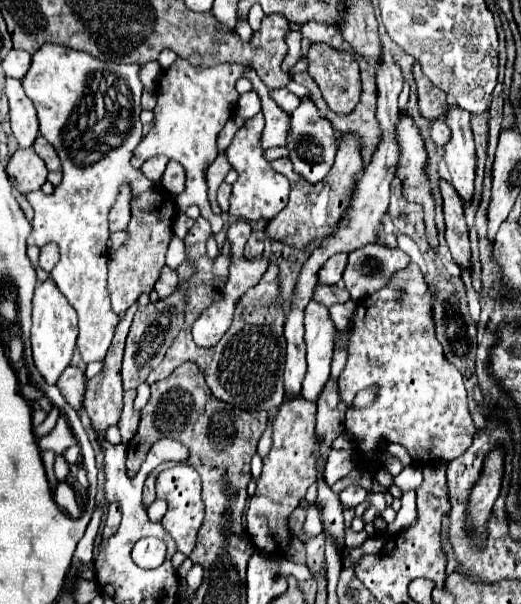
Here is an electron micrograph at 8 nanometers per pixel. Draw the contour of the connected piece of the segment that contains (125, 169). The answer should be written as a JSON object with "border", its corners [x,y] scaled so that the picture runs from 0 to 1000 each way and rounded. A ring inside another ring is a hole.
{"border":[[[84,71],[69,88],[61,88],[61,108],[42,131],[42,144],[50,157],[61,164],[73,200],[77,200],[77,220],[81,227],[100,237],[107,253],[119,267],[119,303],[104,313],[100,323],[88,323],[81,316],[54,320],[54,333],[65,343],[65,363],[61,363],[61,389],[54,392],[54,406],[88,406],[96,399],[115,406],[115,432],[100,445],[100,462],[107,475],[119,482],[119,488],[131,495],[131,502],[150,518],[150,581],[161,601],[196,598],[211,565],[219,558],[226,522],[211,508],[211,492],[203,482],[203,432],[207,432],[207,353],[215,339],[226,329],[230,310],[246,306],[253,316],[253,329],[280,316],[311,316],[311,300],[292,300],[273,290],[273,283],[261,283],[250,273],[253,250],[273,230],[273,204],[269,204],[269,157],[273,157],[273,137],[265,131],[265,108],[226,108],[211,104],[211,118],[203,118],[200,101],[180,98],[165,84],[146,84],[134,78],[119,78],[111,71]]]}

